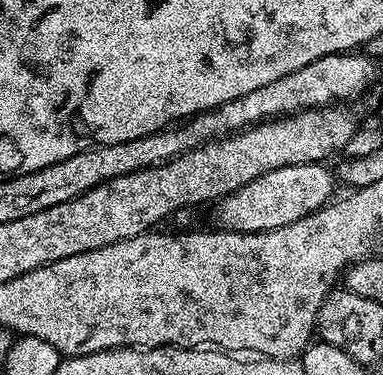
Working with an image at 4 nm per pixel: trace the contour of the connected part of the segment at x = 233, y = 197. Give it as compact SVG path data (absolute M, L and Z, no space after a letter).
M325 163L280 166L280 170L272 170L260 178L248 182L248 186L240 186L240 190L217 201L215 208L218 209L214 212L215 218L218 219L217 227L223 232L267 232L276 230L280 226L288 226L292 222L300 222L300 218L313 212L319 212L324 205L331 203L332 197L335 195L333 192L336 176L331 169L329 172L326 167Z

